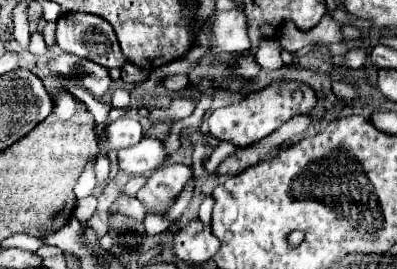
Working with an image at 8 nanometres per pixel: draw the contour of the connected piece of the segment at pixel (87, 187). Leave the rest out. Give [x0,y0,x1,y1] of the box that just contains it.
[75,150,101,198]

